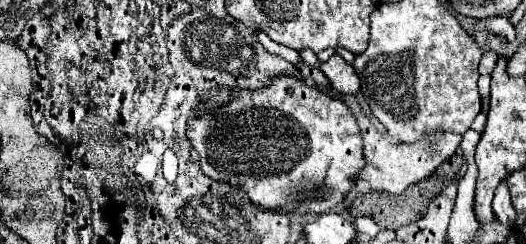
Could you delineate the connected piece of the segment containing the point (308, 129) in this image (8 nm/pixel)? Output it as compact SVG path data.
M285 75L277 77L275 83L263 91L241 91L225 109L211 117L191 119L187 137L201 157L201 171L205 175L237 185L255 205L265 209L327 213L347 197L351 181L363 167L363 143L359 127L345 103L321 93L301 79Z

